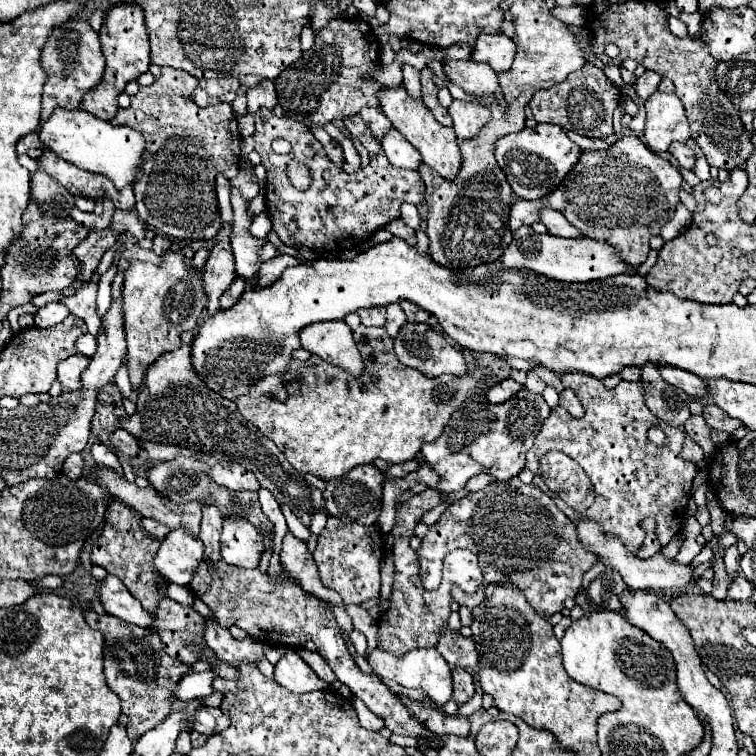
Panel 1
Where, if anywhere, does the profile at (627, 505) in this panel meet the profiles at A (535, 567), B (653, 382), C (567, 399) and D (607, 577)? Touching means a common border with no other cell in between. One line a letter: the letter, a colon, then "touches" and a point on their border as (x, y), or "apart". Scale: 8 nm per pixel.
A: touches (554, 502)
B: touches (652, 412)
C: touches (579, 402)
D: apart

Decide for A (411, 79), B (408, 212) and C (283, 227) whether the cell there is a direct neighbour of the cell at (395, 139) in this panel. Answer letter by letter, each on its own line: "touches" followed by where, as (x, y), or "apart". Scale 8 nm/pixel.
A: apart
B: apart
C: touches (394, 164)

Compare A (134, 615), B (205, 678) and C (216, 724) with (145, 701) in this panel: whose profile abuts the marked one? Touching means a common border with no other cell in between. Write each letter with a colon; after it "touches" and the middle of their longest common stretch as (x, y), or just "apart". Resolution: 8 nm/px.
A: touches (125, 621)
B: touches (180, 700)
C: touches (194, 714)

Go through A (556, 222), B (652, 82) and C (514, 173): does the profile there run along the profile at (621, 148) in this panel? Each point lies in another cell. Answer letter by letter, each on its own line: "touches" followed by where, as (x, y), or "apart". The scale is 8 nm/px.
A: touches (563, 216)
B: apart
C: touches (558, 186)

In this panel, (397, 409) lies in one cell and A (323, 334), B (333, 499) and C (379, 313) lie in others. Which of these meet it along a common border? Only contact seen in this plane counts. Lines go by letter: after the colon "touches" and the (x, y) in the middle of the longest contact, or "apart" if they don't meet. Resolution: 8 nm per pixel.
A: touches (341, 367)
B: touches (349, 470)
C: touches (372, 325)

